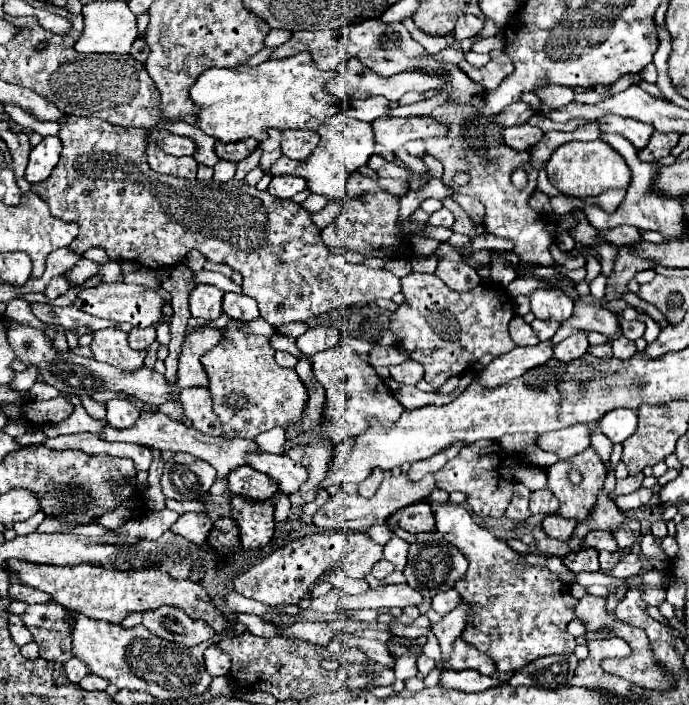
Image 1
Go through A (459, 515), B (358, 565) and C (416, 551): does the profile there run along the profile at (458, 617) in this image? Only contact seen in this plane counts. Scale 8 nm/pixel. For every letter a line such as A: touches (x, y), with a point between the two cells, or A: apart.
A: touches (468, 617)
B: apart
C: apart

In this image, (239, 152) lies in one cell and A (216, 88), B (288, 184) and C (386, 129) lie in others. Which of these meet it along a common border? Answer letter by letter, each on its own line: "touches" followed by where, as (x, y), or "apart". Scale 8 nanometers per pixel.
A: touches (238, 139)
B: apart
C: apart

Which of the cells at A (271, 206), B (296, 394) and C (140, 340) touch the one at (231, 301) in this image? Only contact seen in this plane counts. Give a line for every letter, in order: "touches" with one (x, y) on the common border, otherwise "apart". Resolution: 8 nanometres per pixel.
A: touches (255, 301)
B: touches (239, 319)
C: apart

